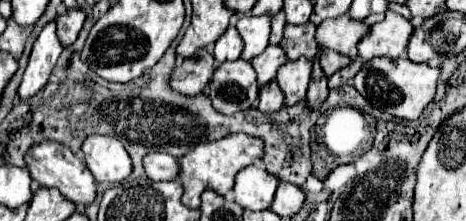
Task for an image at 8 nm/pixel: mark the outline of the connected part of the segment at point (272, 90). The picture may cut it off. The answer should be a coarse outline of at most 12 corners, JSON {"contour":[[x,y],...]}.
{"contour":[[278,82],[260,86],[258,110],[278,112],[284,106],[284,94]]}

